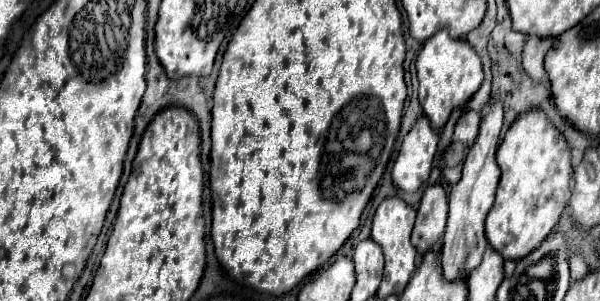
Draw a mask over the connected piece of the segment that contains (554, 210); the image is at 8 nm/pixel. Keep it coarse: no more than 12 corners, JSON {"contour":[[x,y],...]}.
{"contour":[[521,114],[497,150],[485,220],[507,260],[533,252],[571,194],[565,136]]}

